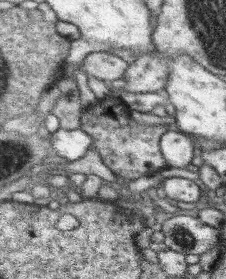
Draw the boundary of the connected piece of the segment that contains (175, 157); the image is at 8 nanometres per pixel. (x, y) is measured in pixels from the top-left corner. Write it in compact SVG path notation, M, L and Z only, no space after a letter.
M167 131L162 134L161 149L170 168L186 169L197 155L194 138L182 131Z

